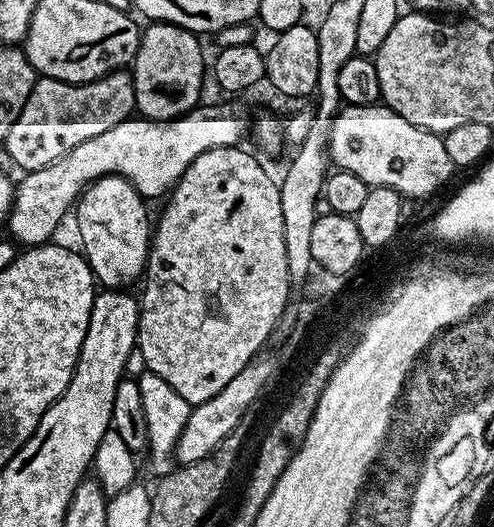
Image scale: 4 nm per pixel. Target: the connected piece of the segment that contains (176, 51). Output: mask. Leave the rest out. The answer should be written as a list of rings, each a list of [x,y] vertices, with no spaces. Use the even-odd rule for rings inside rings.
[[[152,23],[147,27],[140,34],[140,46],[130,69],[136,88],[136,109],[139,116],[149,121],[173,121],[201,104],[200,89],[206,78],[201,38],[177,25]]]

